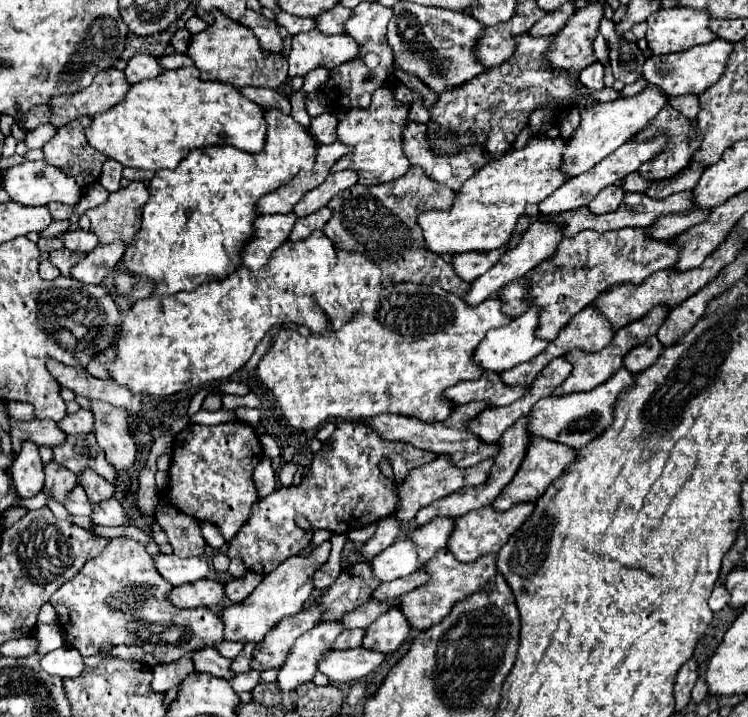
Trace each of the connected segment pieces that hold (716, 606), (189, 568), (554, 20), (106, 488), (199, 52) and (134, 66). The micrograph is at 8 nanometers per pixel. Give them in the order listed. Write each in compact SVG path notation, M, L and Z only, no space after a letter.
M721 584L715 586L711 592L711 598L709 598L709 608L713 612L719 612L723 606L727 606L727 602L729 602L729 592Z
M159 554L159 556L155 556L155 562L157 562L159 574L173 586L197 582L201 578L207 578L207 574L209 574L209 564L203 558L185 558L183 560L175 554Z
M567 2L561 8L545 14L545 18L541 18L531 30L529 34L533 36L549 36L549 34L557 34L569 20L569 16L575 12L575 2Z
M85 470L83 474L79 474L79 484L85 488L91 504L101 504L115 498L115 486L97 476L93 470Z
M213 10L215 24L207 30L191 36L191 44L187 54L193 58L195 66L201 70L203 80L221 80L233 84L235 88L255 86L255 88L271 88L281 90L287 80L287 60L281 54L265 52L259 46L259 40L253 36L251 28L245 28L241 22L229 20L223 12Z
M151 54L133 56L125 68L125 76L131 84L139 80L147 80L147 78L157 78L161 72L163 68L157 64L157 58Z

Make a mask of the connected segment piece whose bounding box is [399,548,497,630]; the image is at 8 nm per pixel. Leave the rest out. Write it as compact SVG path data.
M443 548L433 560L425 564L425 570L431 574L429 584L423 584L421 588L415 588L413 592L405 594L399 606L403 614L409 616L407 620L415 630L427 630L439 620L443 620L457 602L473 594L473 582L479 582L479 590L489 590L497 576L497 554L485 554L475 562L459 562L455 556L451 556L447 548Z

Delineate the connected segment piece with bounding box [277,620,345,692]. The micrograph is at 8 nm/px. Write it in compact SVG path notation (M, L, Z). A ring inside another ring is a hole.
M331 620L331 622L319 622L313 630L297 638L293 650L289 652L285 664L279 670L279 688L281 690L293 690L309 680L313 680L317 672L317 660L325 652L333 650L333 640L345 630L341 620Z

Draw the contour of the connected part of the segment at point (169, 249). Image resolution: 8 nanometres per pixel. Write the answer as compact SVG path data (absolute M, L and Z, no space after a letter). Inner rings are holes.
M265 110L267 142L259 154L249 154L233 146L205 146L189 152L175 170L155 172L149 184L149 200L143 208L141 228L123 254L123 266L133 276L153 282L153 296L191 292L199 284L225 278L241 266L241 248L253 236L253 218L257 218L257 202L261 196L285 186L299 170L311 170L315 162L315 140L291 116L281 110Z

